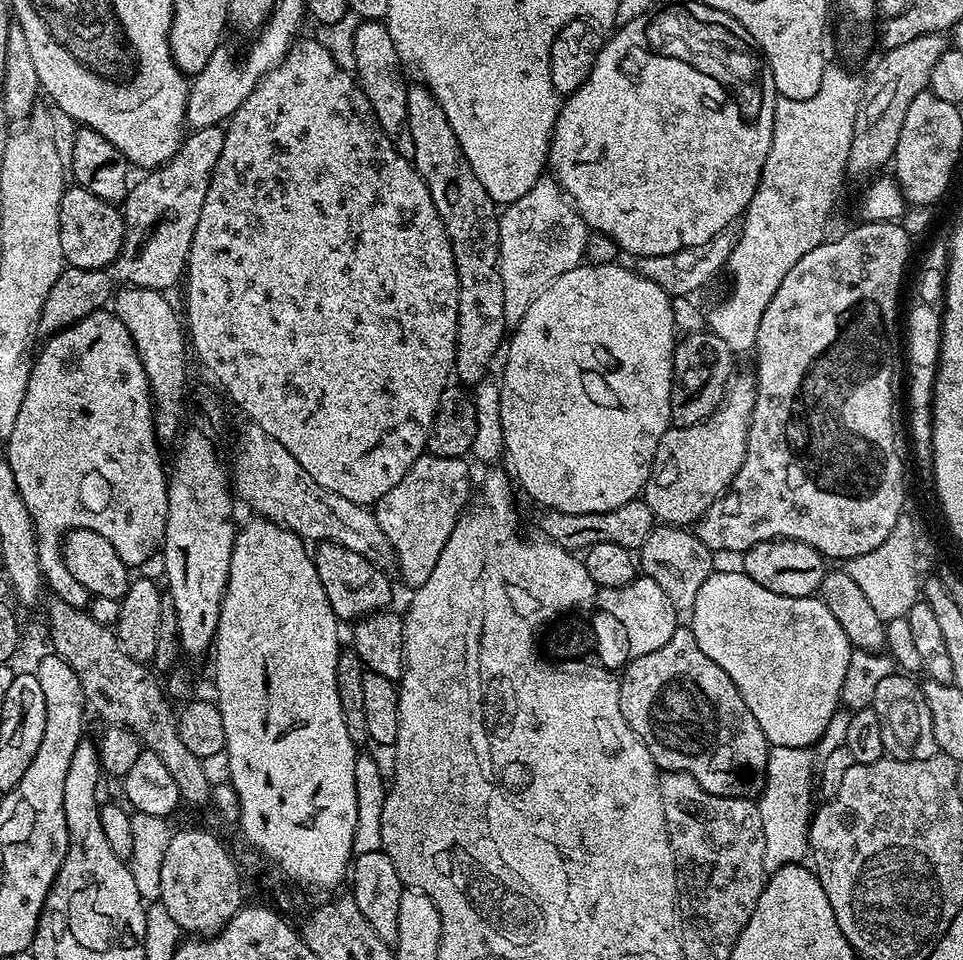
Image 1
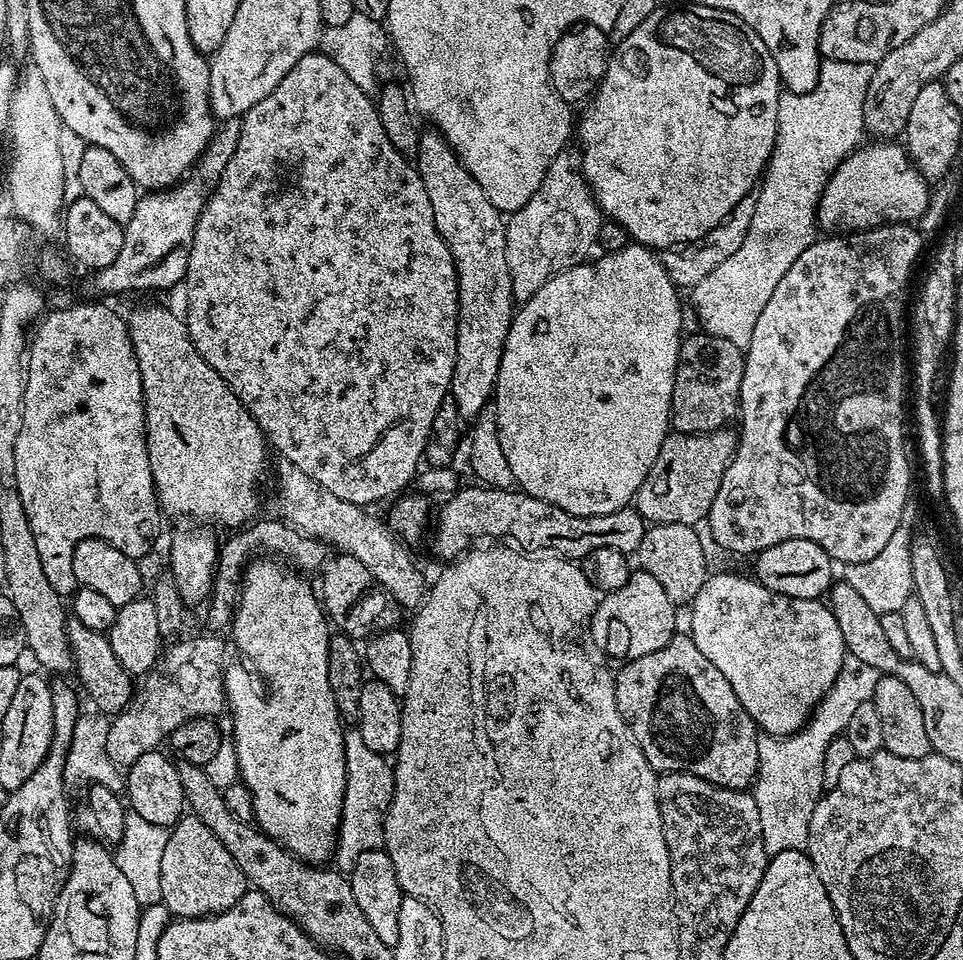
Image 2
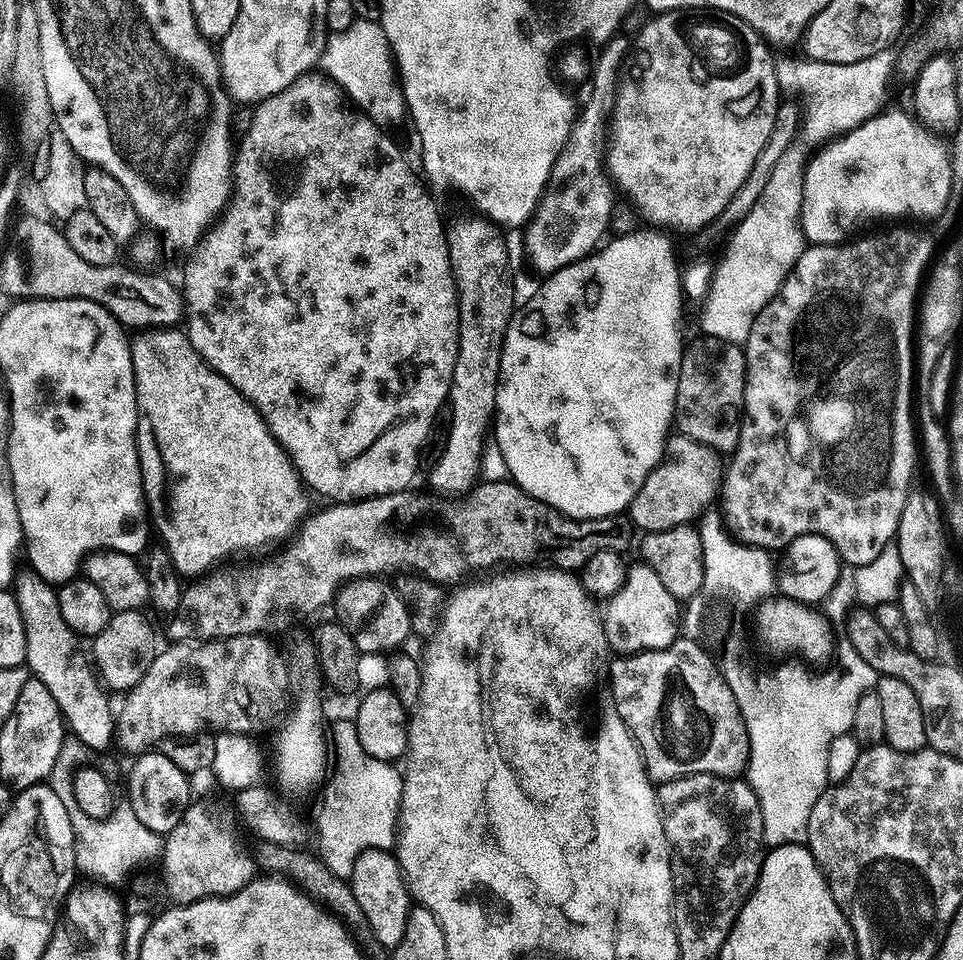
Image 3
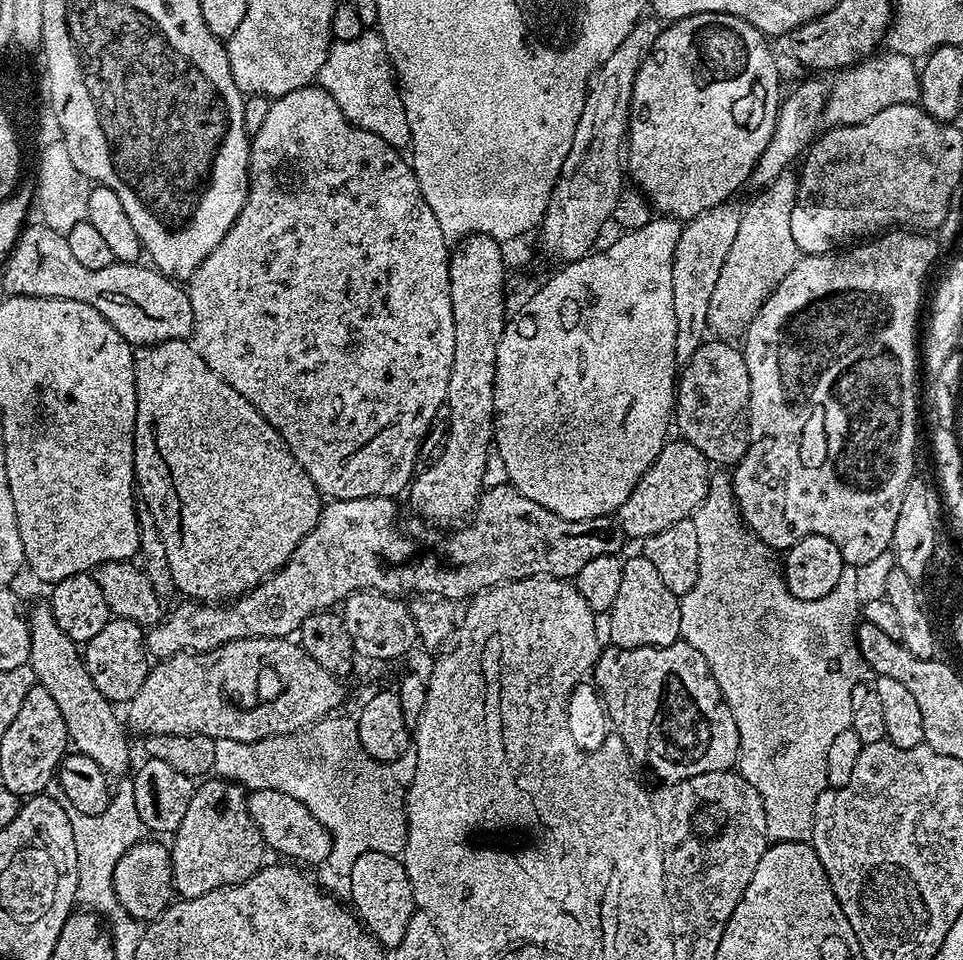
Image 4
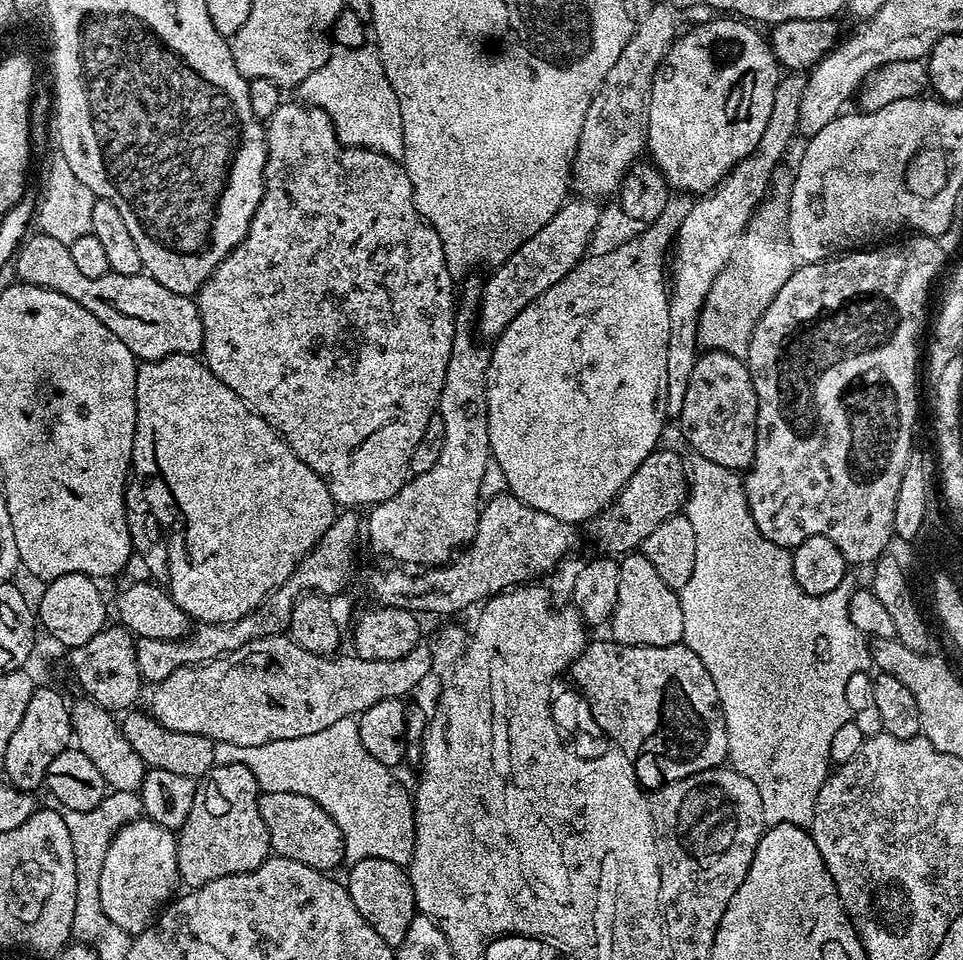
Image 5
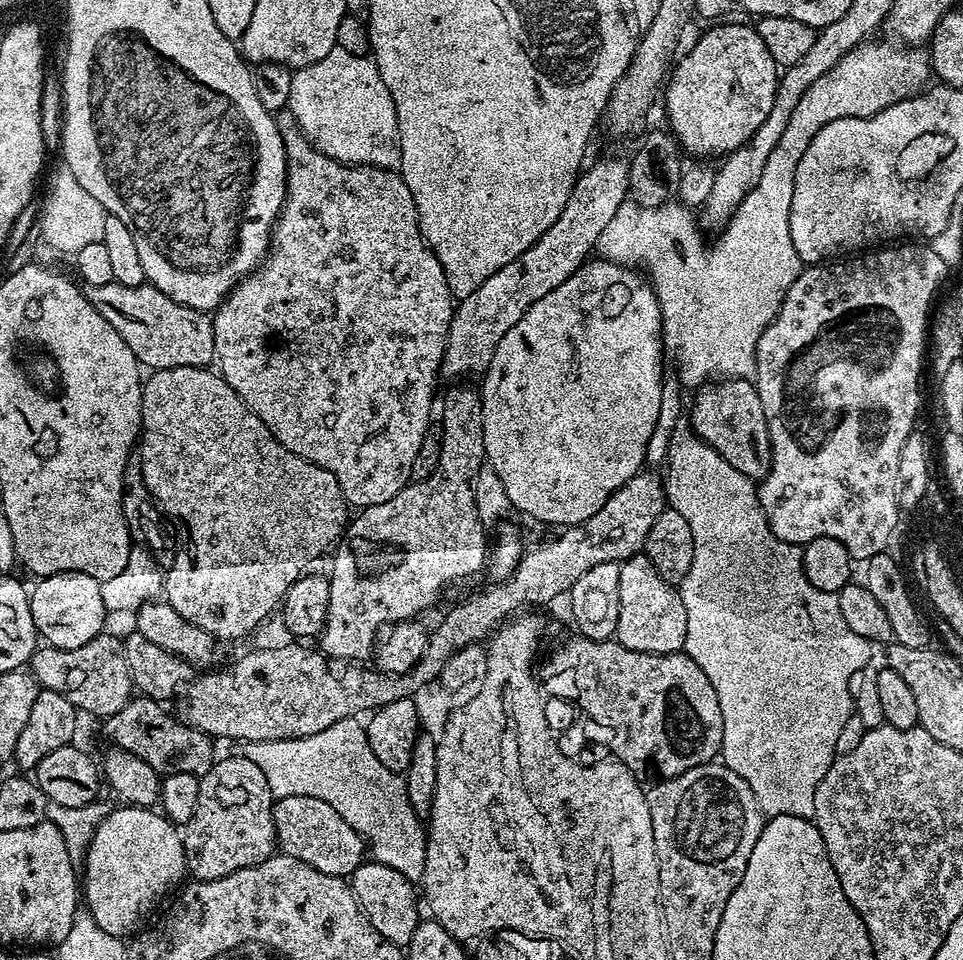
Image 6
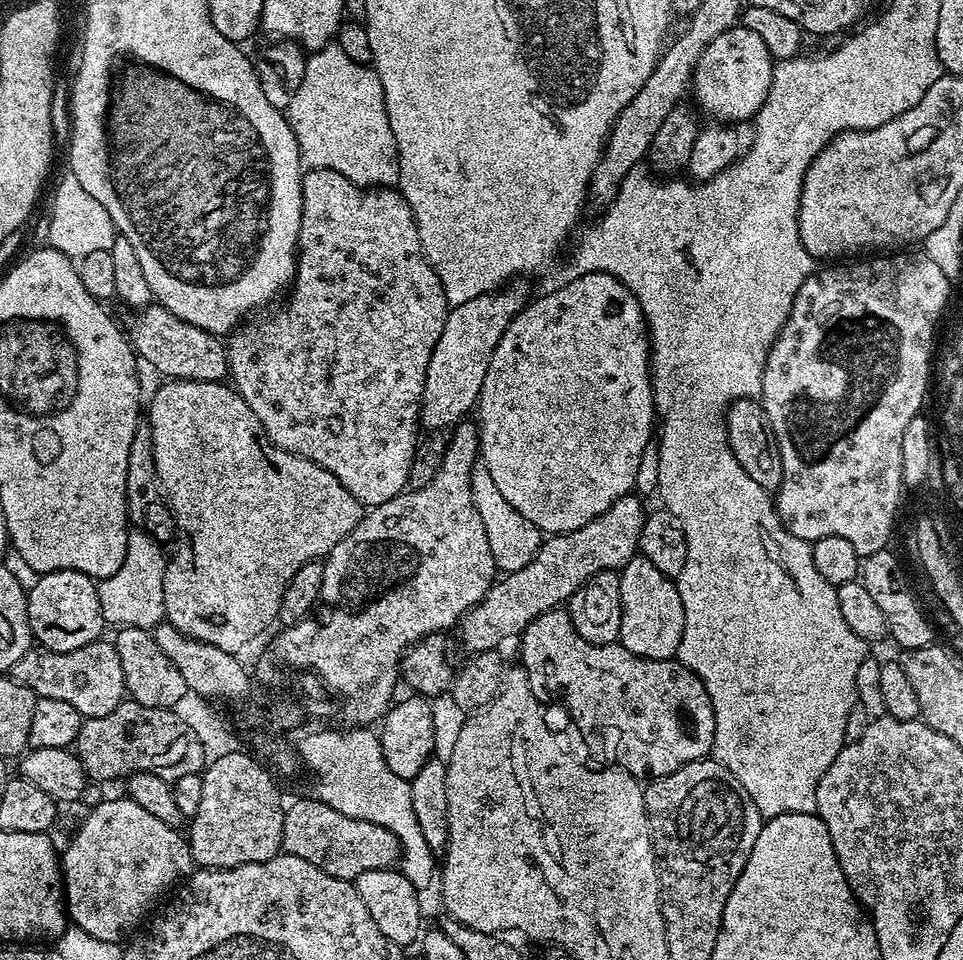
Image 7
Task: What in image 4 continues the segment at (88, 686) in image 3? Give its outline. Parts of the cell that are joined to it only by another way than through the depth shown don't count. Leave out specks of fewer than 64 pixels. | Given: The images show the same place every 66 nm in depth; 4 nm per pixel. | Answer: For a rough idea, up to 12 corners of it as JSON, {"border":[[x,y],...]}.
{"border":[[51,603],[30,608],[29,661],[71,747],[109,777],[132,760],[113,701]]}

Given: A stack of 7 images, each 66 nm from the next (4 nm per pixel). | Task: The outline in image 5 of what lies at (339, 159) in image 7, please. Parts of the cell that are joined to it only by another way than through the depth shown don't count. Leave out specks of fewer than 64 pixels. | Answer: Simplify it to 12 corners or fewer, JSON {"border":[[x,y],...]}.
{"border":[[333,47],[300,83],[344,144],[403,157],[375,47]]}

